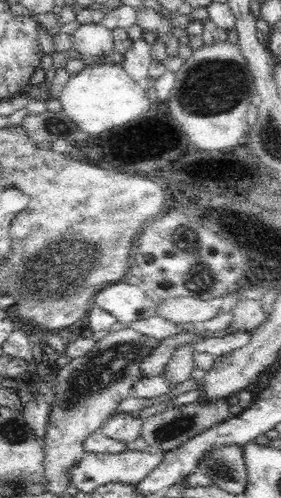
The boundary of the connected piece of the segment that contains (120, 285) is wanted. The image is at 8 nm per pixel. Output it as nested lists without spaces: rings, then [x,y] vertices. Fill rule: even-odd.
[[[122,281],[101,290],[94,297],[93,305],[112,314],[116,322],[124,326],[153,317],[158,308],[157,303],[147,296],[142,285],[133,286]]]

